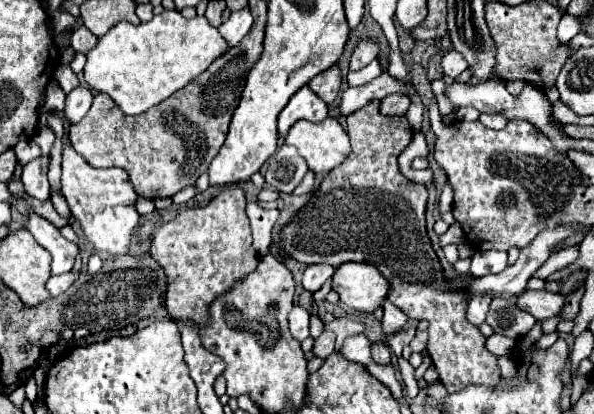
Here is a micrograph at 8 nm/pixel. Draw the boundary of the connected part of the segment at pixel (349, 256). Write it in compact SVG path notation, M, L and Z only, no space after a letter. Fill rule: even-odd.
M371 100L367 106L347 116L347 134L351 140L351 154L347 160L331 170L321 182L321 186L311 194L309 202L295 214L295 218L285 224L279 232L271 234L269 254L275 258L287 256L303 264L331 264L339 266L343 262L367 262L373 264L389 282L387 298L401 308L409 318L429 320L429 356L439 372L439 378L449 394L467 388L469 384L495 386L499 384L497 356L485 348L485 336L467 318L467 298L463 294L451 294L451 282L443 278L437 254L425 232L425 204L427 188L407 180L397 166L399 154L407 148L413 138L413 130L405 116L383 116L379 112L379 100ZM345 190L381 190L381 192L345 192Z

